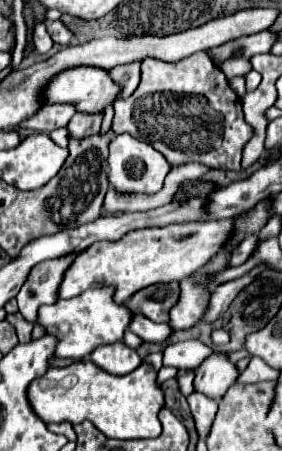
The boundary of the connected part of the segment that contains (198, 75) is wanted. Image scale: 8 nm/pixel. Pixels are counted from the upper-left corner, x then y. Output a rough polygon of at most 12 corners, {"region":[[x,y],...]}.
{"region":[[207,52],[145,58],[111,130],[235,172],[253,134]]}

